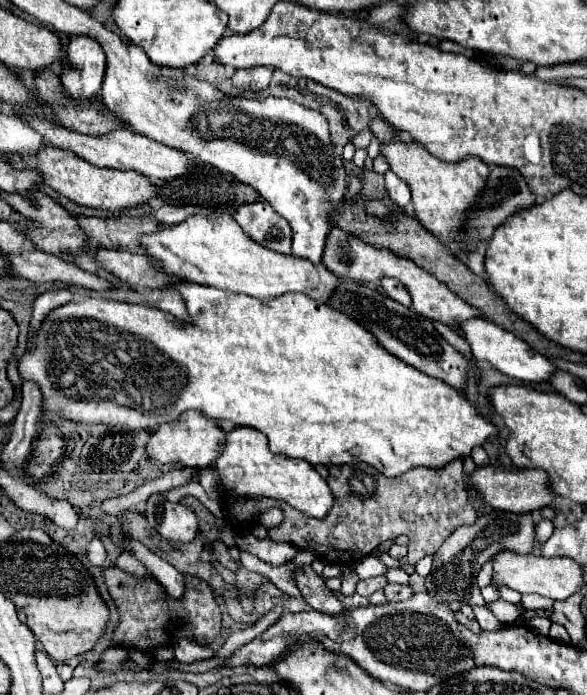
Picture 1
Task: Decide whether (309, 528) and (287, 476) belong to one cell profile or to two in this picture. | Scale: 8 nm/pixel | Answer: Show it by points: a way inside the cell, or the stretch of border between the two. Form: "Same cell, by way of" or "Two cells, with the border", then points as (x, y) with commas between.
Two cells, with the border (266, 497), (288, 503), (292, 508), (298, 509), (298, 512), (312, 518), (326, 517), (331, 509)

